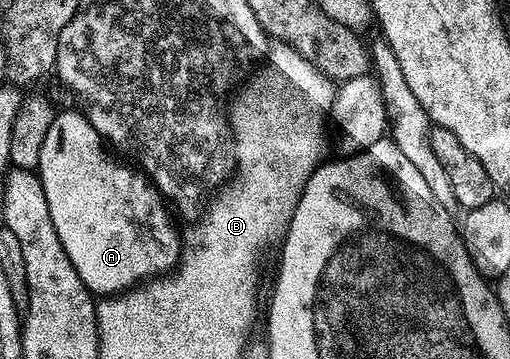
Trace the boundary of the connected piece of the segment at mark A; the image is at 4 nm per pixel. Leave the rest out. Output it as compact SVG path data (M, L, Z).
M59 110L53 118L53 126L49 126L49 134L45 134L37 169L45 190L45 202L49 202L53 230L57 230L57 238L61 238L61 246L65 254L69 254L69 262L73 262L73 270L80 276L81 282L99 298L111 298L144 282L167 276L178 265L181 255L181 243L171 225L165 197L142 171L136 170L130 163L127 165L114 160L110 154L98 130L82 111Z

